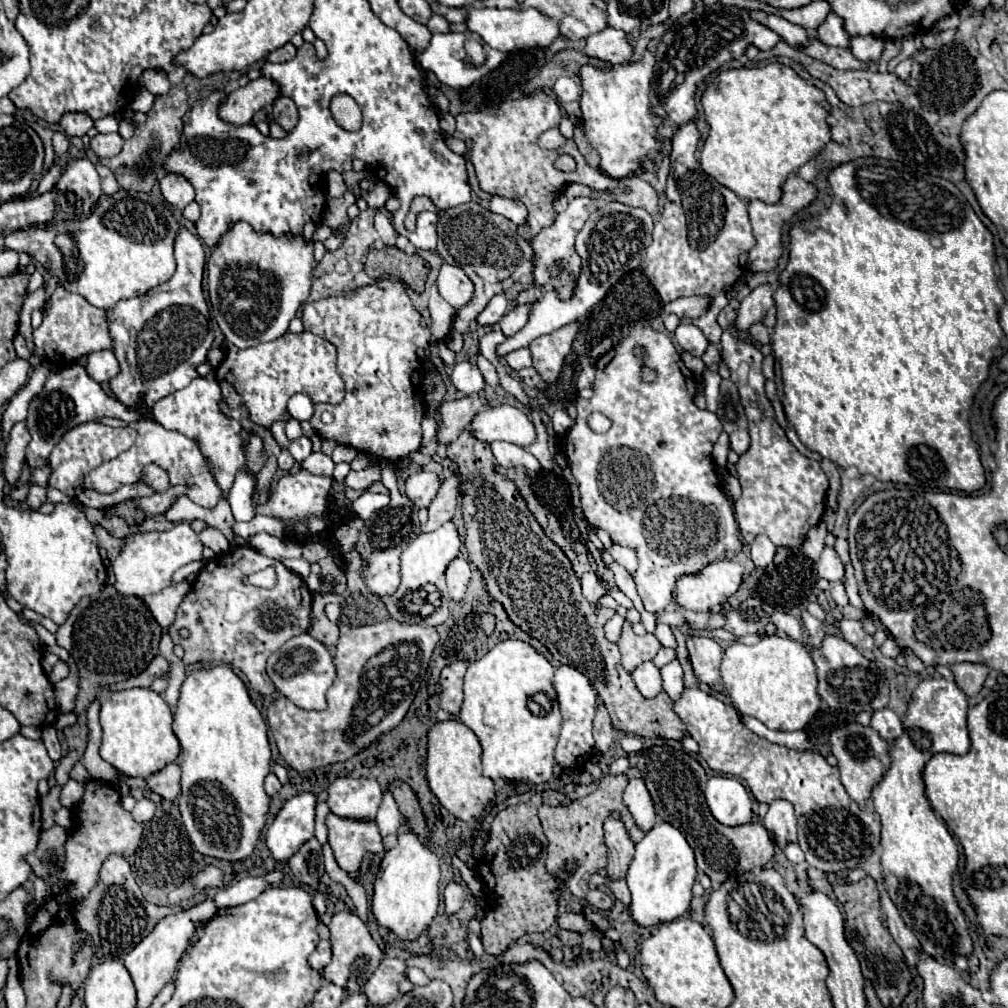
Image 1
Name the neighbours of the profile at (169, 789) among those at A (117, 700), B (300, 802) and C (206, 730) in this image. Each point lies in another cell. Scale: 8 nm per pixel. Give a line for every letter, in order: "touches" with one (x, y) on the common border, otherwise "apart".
A: touches (161, 769)
B: apart
C: touches (180, 779)

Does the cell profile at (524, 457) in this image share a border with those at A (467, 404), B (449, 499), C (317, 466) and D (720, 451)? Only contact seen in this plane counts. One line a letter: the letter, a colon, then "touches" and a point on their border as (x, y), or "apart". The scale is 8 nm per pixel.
A: apart
B: apart
C: apart
D: apart

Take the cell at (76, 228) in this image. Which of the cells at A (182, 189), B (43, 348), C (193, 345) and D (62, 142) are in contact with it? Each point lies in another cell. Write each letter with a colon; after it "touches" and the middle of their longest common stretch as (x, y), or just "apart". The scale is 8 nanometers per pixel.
A: touches (171, 207)
B: touches (82, 297)
C: touches (159, 283)
D: apart

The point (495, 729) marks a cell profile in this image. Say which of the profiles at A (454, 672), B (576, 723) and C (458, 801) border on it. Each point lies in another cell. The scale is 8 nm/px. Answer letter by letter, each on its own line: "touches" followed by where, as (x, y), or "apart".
A: touches (463, 688)
B: touches (560, 713)
C: touches (481, 750)

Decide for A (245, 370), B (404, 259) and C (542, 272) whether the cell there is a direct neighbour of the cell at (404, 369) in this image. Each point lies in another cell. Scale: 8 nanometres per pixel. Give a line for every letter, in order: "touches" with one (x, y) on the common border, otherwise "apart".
A: touches (335, 366)
B: touches (392, 276)
C: apart

